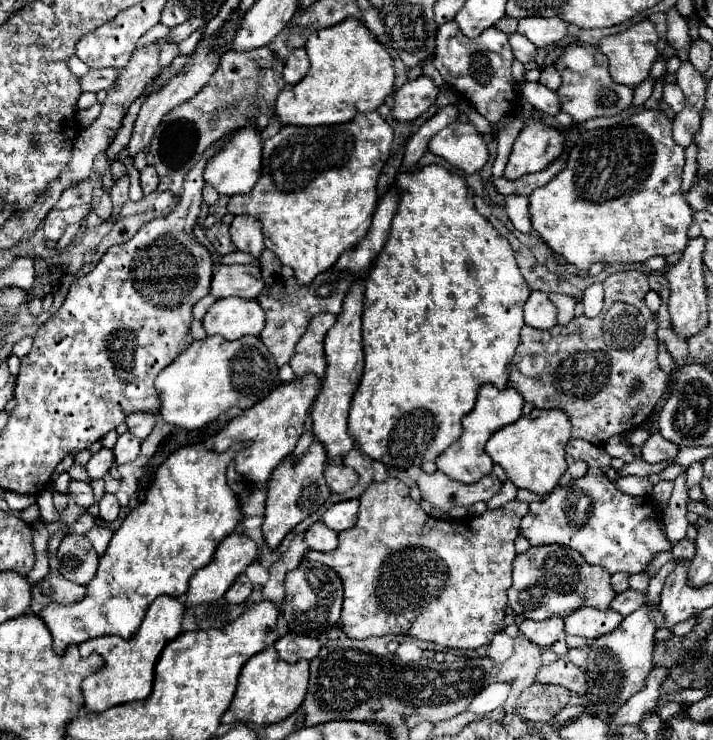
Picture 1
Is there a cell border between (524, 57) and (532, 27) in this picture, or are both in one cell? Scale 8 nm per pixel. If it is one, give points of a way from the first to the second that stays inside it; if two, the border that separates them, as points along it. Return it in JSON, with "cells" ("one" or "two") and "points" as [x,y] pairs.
{"cells":"two","points":[[518,31],[520,34],[526,36],[526,38],[528,38],[530,42],[533,42],[537,46],[537,49]]}

